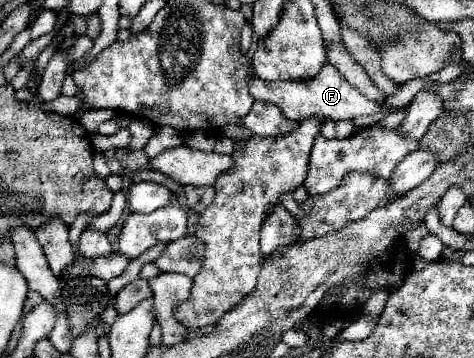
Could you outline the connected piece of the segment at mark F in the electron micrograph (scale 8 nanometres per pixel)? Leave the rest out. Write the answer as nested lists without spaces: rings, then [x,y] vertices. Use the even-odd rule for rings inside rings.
[[[326,63],[322,67],[320,75],[316,75],[316,79],[312,83],[264,83],[264,81],[252,77],[250,91],[256,101],[276,103],[284,111],[284,115],[288,115],[288,119],[296,119],[296,121],[306,119],[306,117],[324,117],[324,119],[332,119],[332,121],[352,121],[354,117],[360,117],[360,115],[372,115],[372,113],[386,111],[384,101],[372,101],[366,95],[362,95],[330,63]]]

